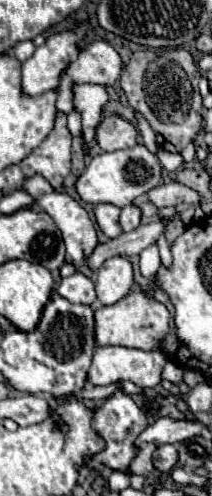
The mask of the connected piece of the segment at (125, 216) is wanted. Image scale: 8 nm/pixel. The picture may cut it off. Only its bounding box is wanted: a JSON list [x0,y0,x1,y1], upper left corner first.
[120,206,140,232]

